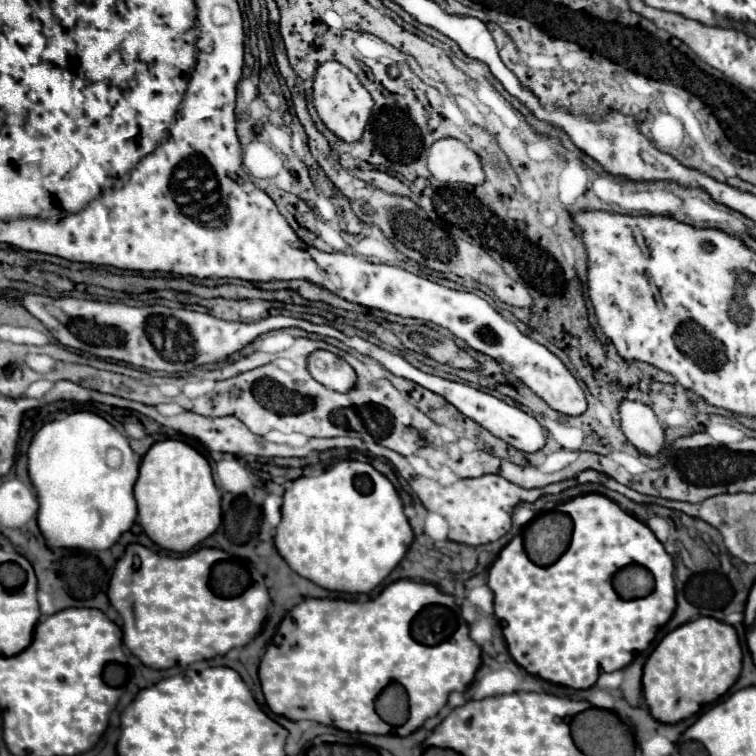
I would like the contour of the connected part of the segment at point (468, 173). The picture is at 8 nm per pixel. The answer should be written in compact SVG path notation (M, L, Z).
M444 138L430 146L428 166L434 166L434 176L442 176L452 182L482 184L484 172L478 156L468 150L460 140Z

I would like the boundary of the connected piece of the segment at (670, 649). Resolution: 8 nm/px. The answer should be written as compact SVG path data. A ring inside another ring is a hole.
M704 616L678 626L654 648L644 666L644 700L656 720L674 724L724 696L740 670L742 646L734 626Z

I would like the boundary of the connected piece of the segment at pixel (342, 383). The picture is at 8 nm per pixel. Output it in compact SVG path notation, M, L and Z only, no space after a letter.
M314 350L308 356L308 372L314 380L336 392L348 392L356 384L352 366L328 350Z

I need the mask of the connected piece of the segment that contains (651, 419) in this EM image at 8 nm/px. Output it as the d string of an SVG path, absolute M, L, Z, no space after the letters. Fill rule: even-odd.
M622 400L620 408L620 428L630 444L638 448L638 452L654 456L664 446L664 428L660 426L656 414L650 406L636 400Z

